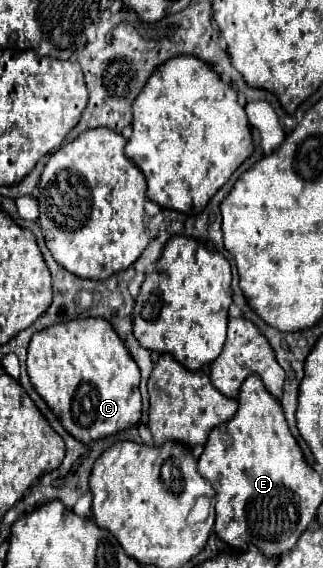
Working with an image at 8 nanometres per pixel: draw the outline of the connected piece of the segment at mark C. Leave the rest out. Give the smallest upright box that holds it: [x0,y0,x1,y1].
[27,318,141,444]

